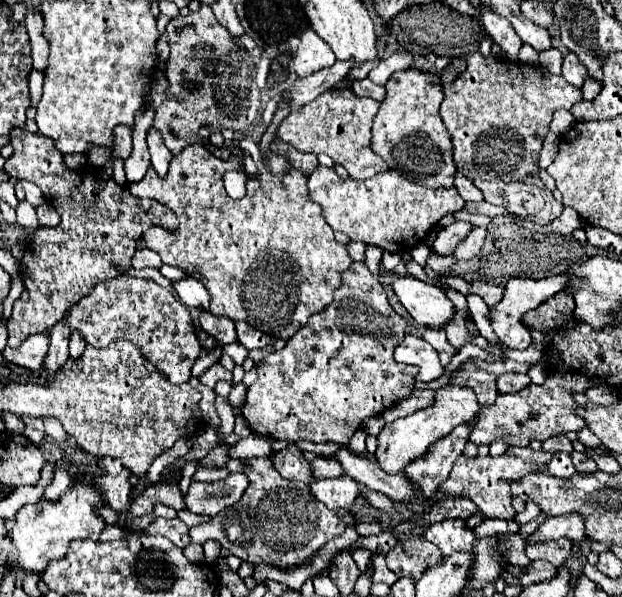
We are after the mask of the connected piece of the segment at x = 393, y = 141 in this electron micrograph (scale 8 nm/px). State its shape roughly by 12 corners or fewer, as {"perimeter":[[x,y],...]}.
{"perimeter":[[395,72],[371,150],[407,180],[453,186],[439,74]]}

